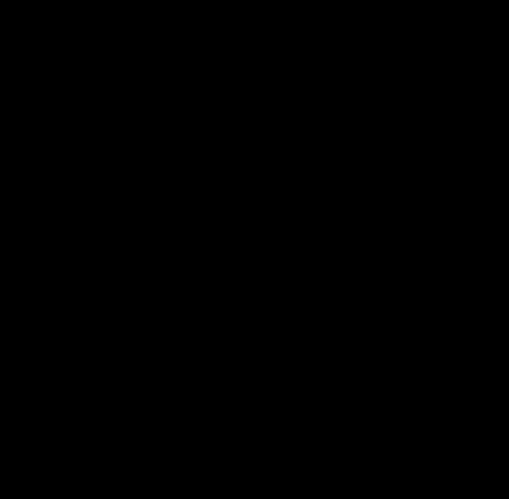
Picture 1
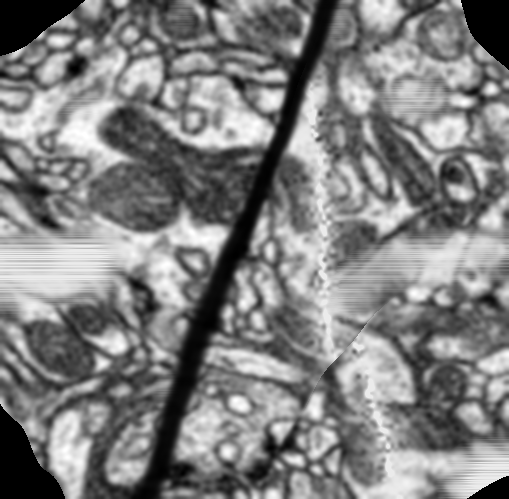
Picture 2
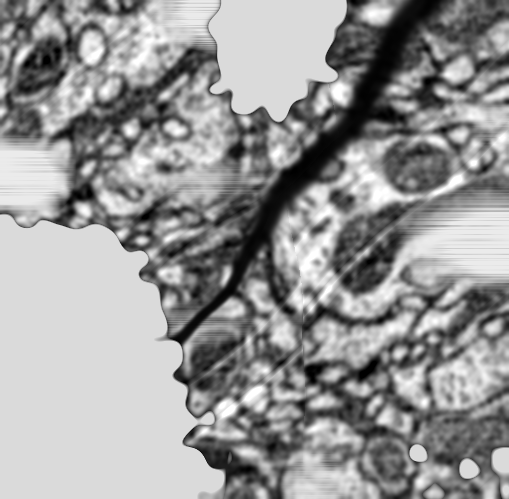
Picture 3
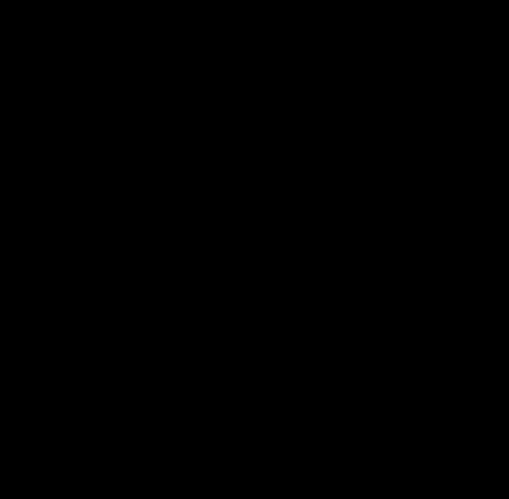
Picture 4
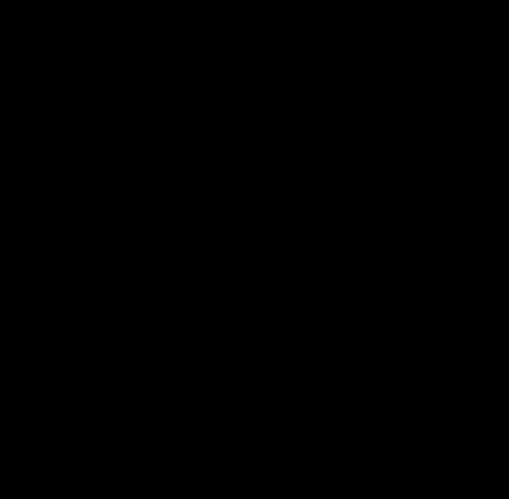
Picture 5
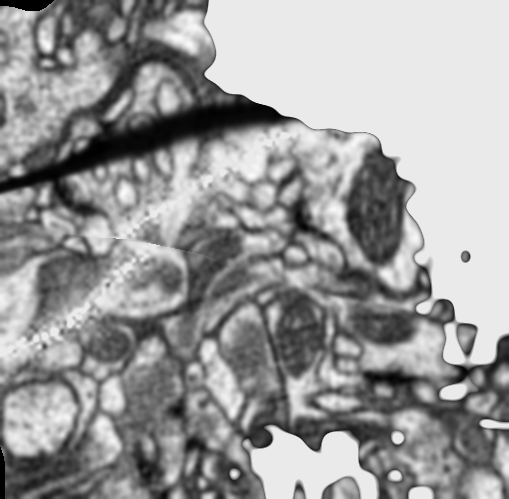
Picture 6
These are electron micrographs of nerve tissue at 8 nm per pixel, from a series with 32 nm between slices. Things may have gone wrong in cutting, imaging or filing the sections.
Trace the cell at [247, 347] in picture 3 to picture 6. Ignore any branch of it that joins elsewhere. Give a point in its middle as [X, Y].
[330, 329]

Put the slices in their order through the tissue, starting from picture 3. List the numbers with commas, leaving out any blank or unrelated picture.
3, 6, 2

